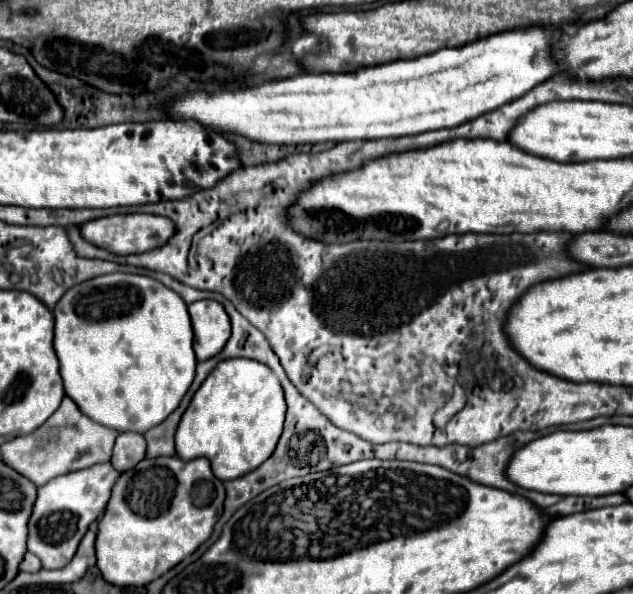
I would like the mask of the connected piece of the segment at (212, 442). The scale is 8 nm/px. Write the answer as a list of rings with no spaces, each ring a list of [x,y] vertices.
[[[226,359],[206,377],[192,397],[176,431],[176,451],[188,461],[206,457],[222,481],[238,479],[264,463],[280,435],[286,415],[284,391],[278,377],[254,359]]]

